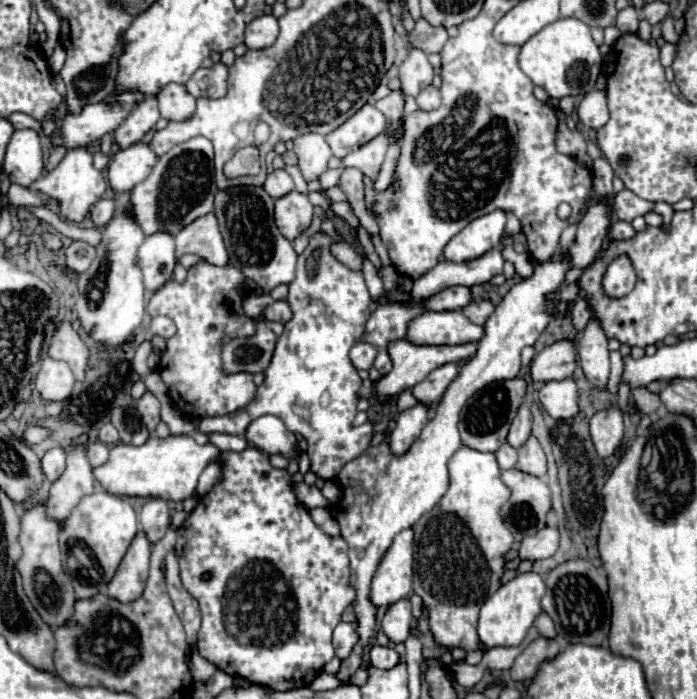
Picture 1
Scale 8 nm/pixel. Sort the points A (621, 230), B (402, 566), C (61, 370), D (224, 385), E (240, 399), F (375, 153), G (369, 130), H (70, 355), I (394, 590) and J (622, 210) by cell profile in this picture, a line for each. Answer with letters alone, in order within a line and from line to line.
A
B I
C
D E
F
G
H
J

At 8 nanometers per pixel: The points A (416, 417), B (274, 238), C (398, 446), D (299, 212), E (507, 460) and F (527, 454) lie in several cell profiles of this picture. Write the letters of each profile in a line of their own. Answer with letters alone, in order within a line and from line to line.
A C
B
D
E
F

